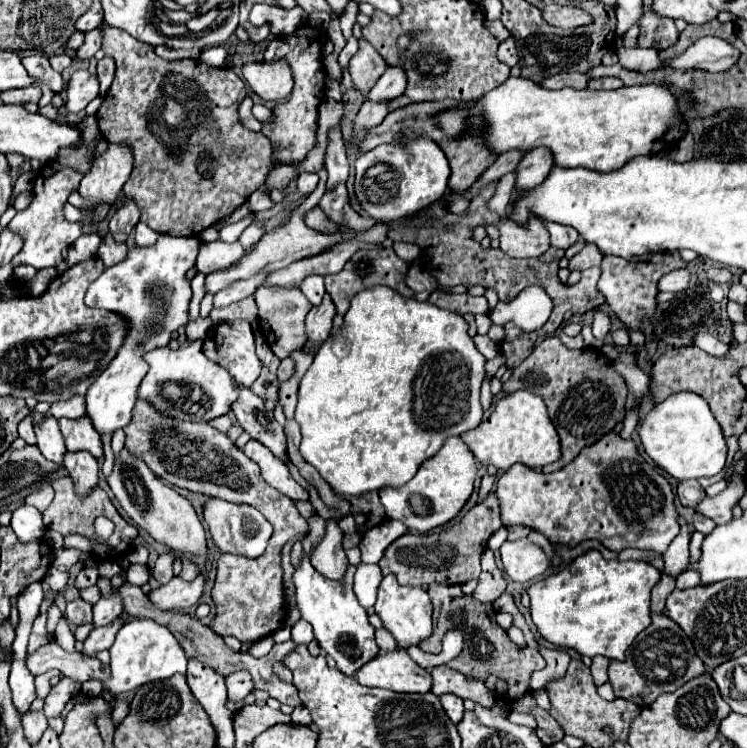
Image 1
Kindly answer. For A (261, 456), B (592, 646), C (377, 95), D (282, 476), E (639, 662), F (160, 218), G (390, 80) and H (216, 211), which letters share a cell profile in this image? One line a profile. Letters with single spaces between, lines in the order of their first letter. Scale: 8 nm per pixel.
A D
B
C G
E
F H

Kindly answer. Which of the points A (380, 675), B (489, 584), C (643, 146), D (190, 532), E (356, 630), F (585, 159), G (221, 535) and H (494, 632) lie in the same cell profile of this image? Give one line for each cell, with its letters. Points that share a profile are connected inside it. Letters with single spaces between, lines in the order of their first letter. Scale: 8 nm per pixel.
A
B
C F
D
E
G
H

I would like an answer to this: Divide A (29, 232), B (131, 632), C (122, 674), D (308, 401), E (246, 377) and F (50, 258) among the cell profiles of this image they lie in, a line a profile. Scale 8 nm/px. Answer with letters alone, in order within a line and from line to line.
A F
B C
D
E

